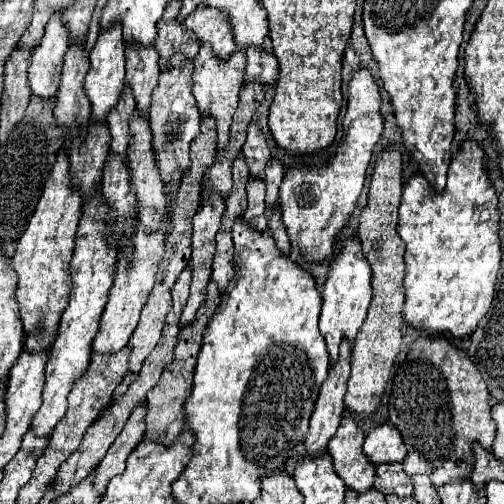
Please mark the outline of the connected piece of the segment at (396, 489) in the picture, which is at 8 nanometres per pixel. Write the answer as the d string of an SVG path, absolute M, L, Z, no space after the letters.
M379 464L375 474L375 488L383 494L397 494L397 496L411 496L413 486L409 476L403 472L403 464Z

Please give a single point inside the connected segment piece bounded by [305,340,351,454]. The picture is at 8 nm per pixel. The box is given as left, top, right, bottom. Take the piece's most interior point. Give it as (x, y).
(324, 422)

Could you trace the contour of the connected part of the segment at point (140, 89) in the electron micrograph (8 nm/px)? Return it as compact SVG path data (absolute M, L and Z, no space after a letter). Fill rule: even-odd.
M133 44L133 48L125 48L127 58L127 82L133 90L137 110L147 116L151 92L157 86L157 78L161 74L159 68L159 52L153 46Z

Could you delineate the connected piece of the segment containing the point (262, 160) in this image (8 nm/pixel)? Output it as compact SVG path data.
M251 122L247 128L247 142L243 144L243 154L253 178L263 178L263 170L271 158L271 150L267 146L265 134L257 122Z

